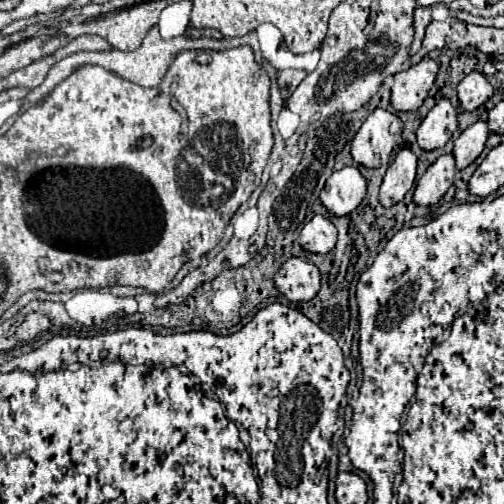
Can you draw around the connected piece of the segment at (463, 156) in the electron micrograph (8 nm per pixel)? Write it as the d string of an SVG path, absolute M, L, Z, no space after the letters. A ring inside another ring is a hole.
M478 120L476 124L468 126L456 140L454 140L454 158L456 158L456 168L462 170L470 166L484 150L484 144L488 140L488 124Z

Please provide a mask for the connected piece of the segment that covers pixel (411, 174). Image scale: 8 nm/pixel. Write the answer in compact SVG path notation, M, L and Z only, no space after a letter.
M402 148L396 154L396 158L394 158L392 166L388 166L384 182L380 186L380 204L384 208L398 204L406 196L406 192L414 186L416 164L418 164L418 158L410 148Z

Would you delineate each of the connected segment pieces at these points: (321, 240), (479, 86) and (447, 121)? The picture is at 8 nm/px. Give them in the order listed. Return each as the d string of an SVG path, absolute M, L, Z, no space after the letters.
M314 216L302 228L298 242L306 252L328 254L336 244L336 226L324 216Z
M470 72L458 84L458 98L466 110L476 110L494 94L492 84L482 72Z
M440 98L436 106L428 112L428 116L422 120L420 128L416 130L418 146L422 150L442 148L452 138L456 128L458 128L458 120L454 106L450 104L450 100Z

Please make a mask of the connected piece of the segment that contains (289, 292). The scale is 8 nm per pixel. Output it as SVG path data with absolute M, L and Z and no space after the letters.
M288 258L274 274L276 288L290 302L310 302L320 290L320 272L302 258Z

